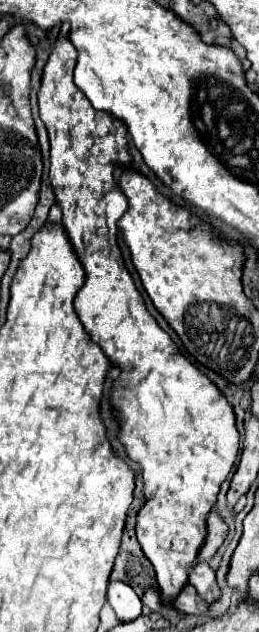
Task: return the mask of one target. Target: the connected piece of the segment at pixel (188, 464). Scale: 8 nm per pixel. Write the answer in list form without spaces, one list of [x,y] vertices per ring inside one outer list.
[[[58,37],[54,51],[44,65],[42,85],[38,91],[40,119],[44,121],[50,135],[50,181],[56,193],[56,203],[62,205],[62,225],[86,271],[86,283],[74,299],[74,309],[92,341],[96,341],[112,359],[112,363],[122,369],[122,375],[114,383],[112,393],[122,425],[120,441],[124,443],[130,459],[142,467],[146,497],[146,503],[138,513],[136,535],[144,555],[156,571],[160,599],[164,605],[172,605],[172,601],[188,585],[188,569],[196,563],[198,551],[208,535],[206,517],[216,503],[222,481],[228,477],[238,457],[240,445],[236,419],[226,397],[210,383],[202,371],[198,371],[184,355],[178,353],[170,335],[162,331],[154,317],[146,311],[144,301],[122,261],[122,253],[116,243],[116,223],[124,215],[126,195],[122,193],[114,171],[132,165],[132,157],[128,153],[128,129],[110,113],[96,111],[80,93],[80,89],[76,89],[72,81],[74,65],[76,47],[68,37]]]

